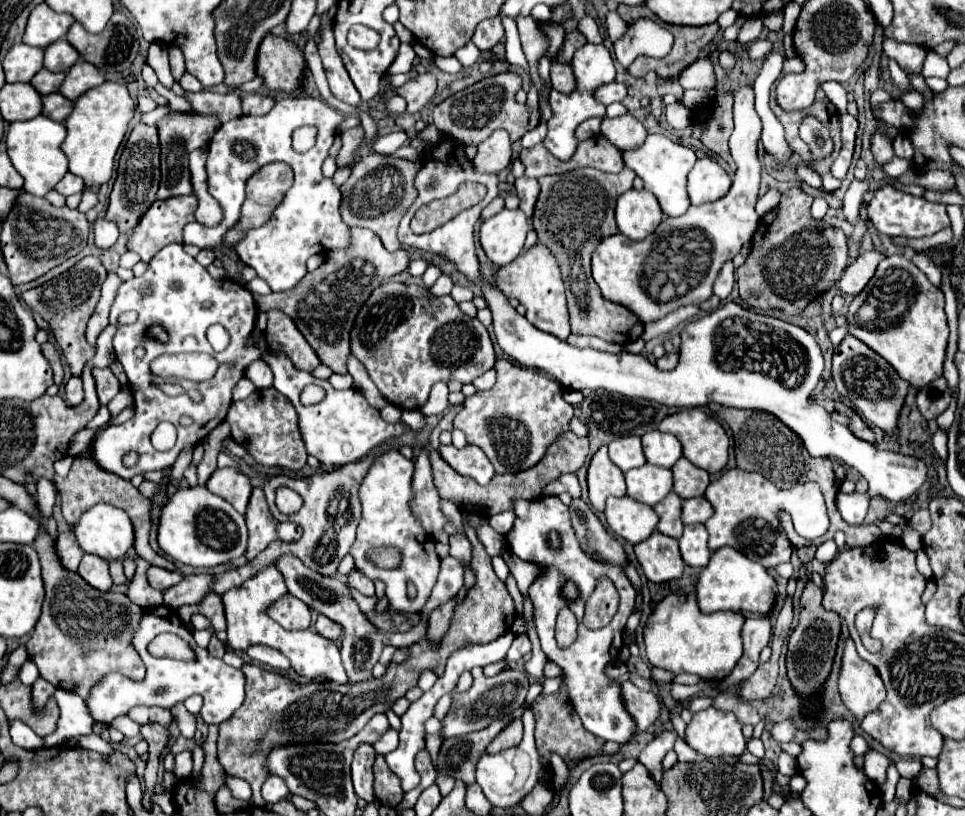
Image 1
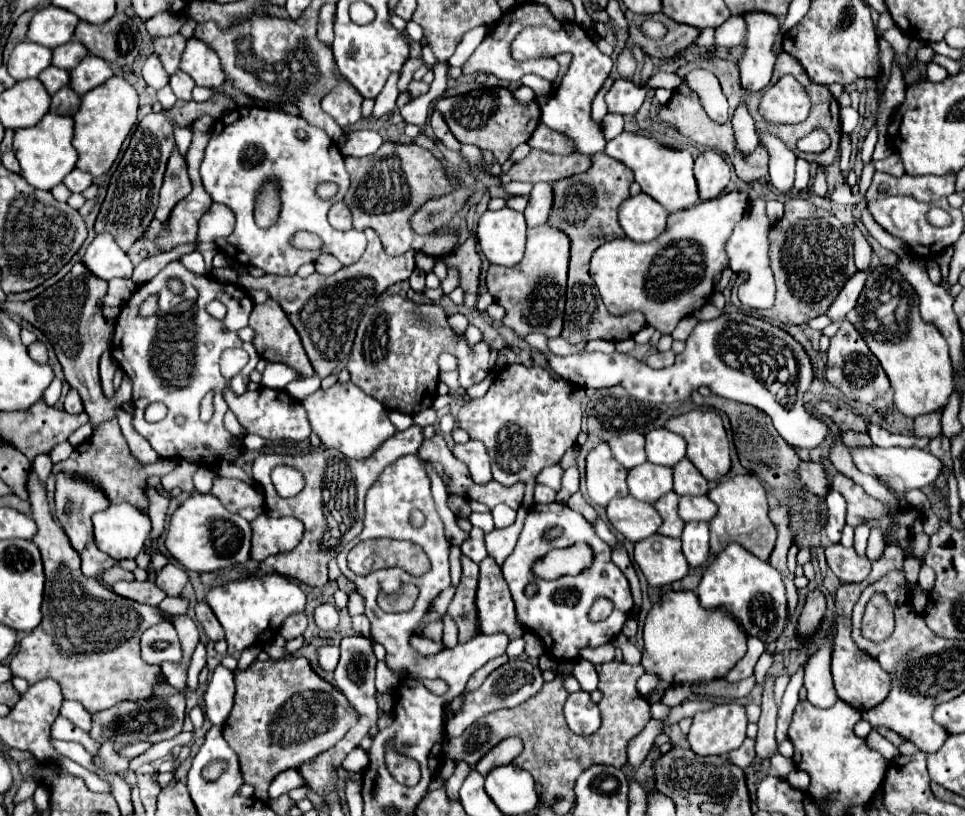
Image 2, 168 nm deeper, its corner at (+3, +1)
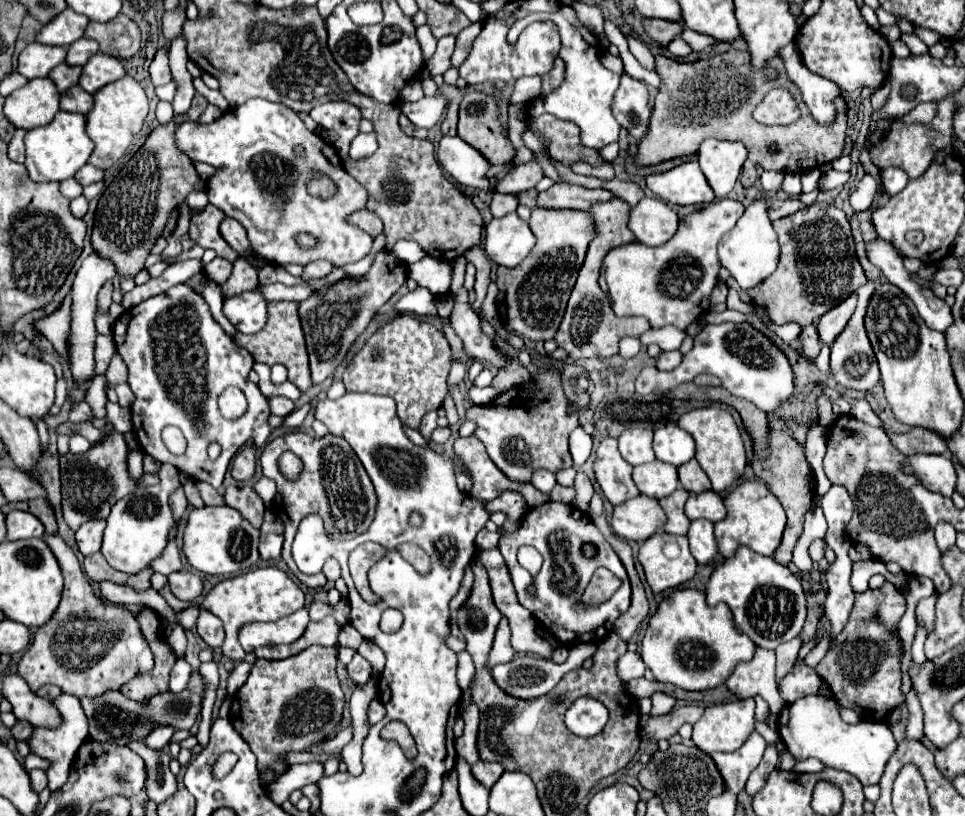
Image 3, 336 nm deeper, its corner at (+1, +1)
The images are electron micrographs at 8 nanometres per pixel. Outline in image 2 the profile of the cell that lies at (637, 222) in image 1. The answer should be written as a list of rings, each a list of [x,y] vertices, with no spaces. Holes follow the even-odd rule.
[[[647,194],[627,198],[619,206],[619,224],[633,242],[651,242],[663,230],[669,212]]]

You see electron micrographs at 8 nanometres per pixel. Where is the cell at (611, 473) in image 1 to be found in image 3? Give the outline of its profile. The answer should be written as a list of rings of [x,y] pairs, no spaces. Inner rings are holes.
[[[605,438],[597,448],[593,472],[599,488],[613,506],[639,494],[637,486],[633,484],[631,470],[633,466],[627,464],[617,450],[617,440]]]

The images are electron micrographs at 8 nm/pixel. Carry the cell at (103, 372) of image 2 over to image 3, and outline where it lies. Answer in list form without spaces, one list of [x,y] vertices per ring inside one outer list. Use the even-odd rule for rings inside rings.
[[[107,402],[105,404],[105,410],[107,410],[105,420],[111,422],[117,432],[129,432],[131,430],[131,416],[127,416],[127,412],[119,404]]]

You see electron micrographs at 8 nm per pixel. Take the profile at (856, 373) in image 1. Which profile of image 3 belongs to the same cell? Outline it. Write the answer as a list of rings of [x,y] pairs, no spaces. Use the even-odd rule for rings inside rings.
[[[867,280],[867,284],[863,284],[857,294],[859,294],[859,304],[857,310],[853,312],[849,324],[845,326],[845,330],[837,336],[837,340],[831,344],[831,374],[835,376],[837,384],[845,386],[845,388],[853,388],[853,390],[861,390],[861,392],[869,392],[877,386],[877,382],[881,380],[879,376],[879,366],[877,366],[877,358],[875,352],[869,344],[865,326],[863,326],[863,316],[865,316],[865,308],[869,302],[869,296],[875,292],[875,282]]]

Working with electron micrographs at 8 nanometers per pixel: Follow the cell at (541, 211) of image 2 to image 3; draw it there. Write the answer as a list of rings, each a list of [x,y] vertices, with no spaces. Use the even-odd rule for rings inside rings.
[[[555,182],[545,192],[537,196],[537,208],[569,208],[569,210],[587,210],[593,202],[611,200],[613,194],[607,190],[589,190],[577,184]]]

